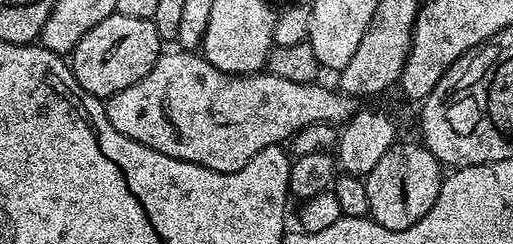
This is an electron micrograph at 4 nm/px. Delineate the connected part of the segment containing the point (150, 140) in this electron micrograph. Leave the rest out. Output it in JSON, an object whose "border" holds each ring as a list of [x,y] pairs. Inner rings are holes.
{"border":[[[191,51],[174,52],[164,52],[145,79],[137,79],[133,87],[125,87],[125,91],[117,91],[117,95],[105,101],[109,123],[113,123],[121,135],[173,159],[197,163],[222,173],[241,171],[241,167],[245,167],[253,155],[270,145],[283,145],[309,124],[327,122],[339,127],[350,121],[357,112],[356,98],[335,87],[326,89],[323,83],[293,83],[293,79],[281,79],[270,71],[242,75],[222,73],[202,55]]]}

